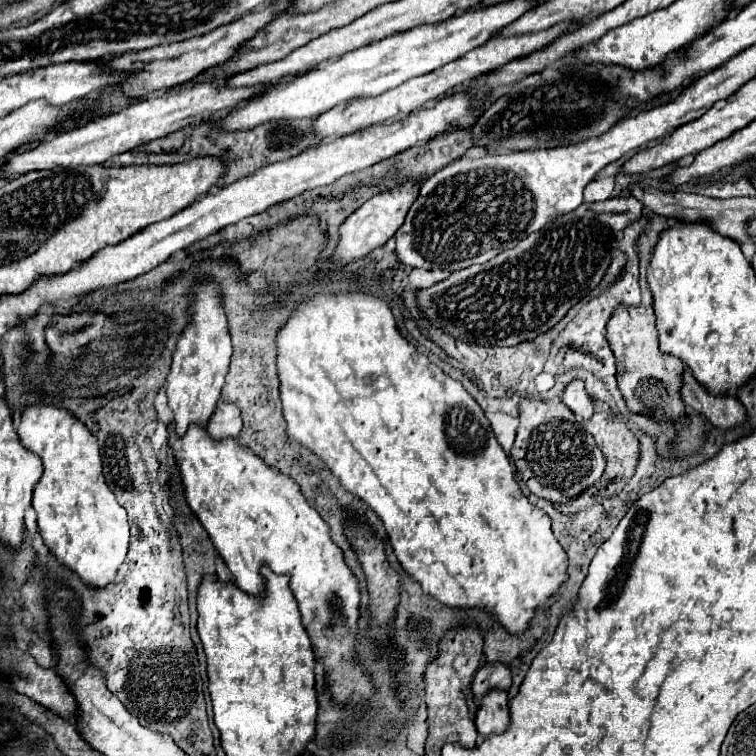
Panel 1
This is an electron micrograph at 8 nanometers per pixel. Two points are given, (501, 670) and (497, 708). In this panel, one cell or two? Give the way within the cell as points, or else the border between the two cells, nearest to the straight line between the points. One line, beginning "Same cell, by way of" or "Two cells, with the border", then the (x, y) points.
Two cells, with the border (478, 704), (480, 703), (480, 700), (482, 700), (482, 698), (494, 688), (499, 688), (501, 691), (507, 691)

